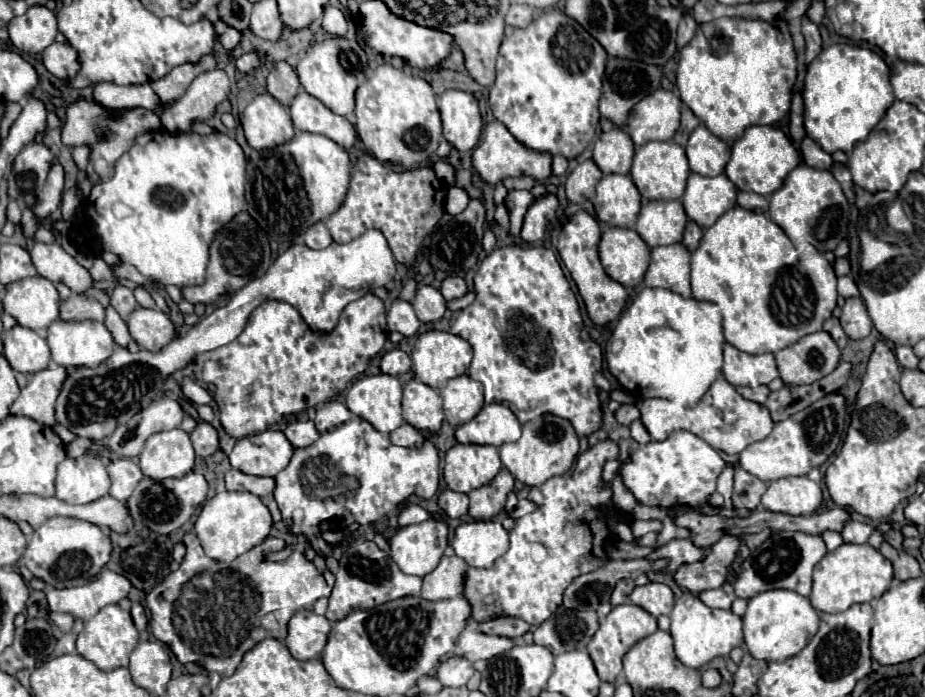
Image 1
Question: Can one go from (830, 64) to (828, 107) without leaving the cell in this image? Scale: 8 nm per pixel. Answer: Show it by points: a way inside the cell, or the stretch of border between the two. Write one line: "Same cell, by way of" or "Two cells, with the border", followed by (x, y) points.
Same cell, by way of (826, 86)

